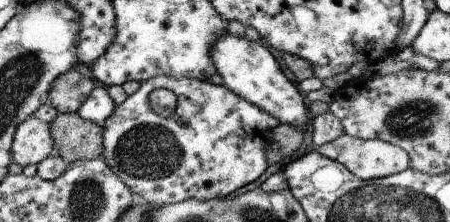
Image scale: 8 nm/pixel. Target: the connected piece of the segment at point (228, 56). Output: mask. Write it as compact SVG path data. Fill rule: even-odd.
M225 31L219 38L215 38L213 46L209 46L209 56L211 62L221 76L223 85L225 85L233 94L243 98L245 102L257 106L265 114L277 118L280 124L293 126L297 130L305 131L307 114L303 98L295 86L287 80L285 74L281 72L279 64L269 52L269 47L251 42L244 36L232 36Z

